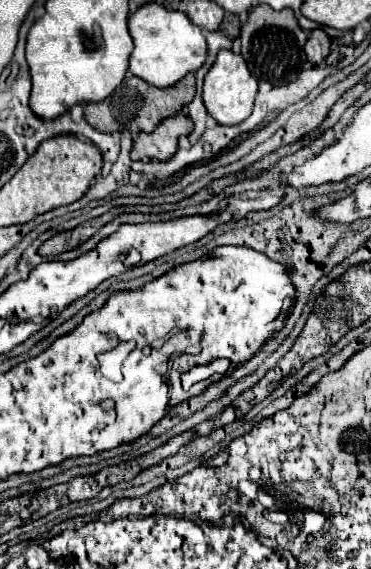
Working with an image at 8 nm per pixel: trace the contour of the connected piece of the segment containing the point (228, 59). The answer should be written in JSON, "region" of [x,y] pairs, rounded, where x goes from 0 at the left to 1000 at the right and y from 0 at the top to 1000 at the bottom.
{"region":[[[596,88],[547,148],[547,179],[558,197],[585,211],[585,218],[623,221],[655,214],[682,197],[682,179],[693,165],[693,141],[671,127],[655,98],[628,95],[623,88]]]}

